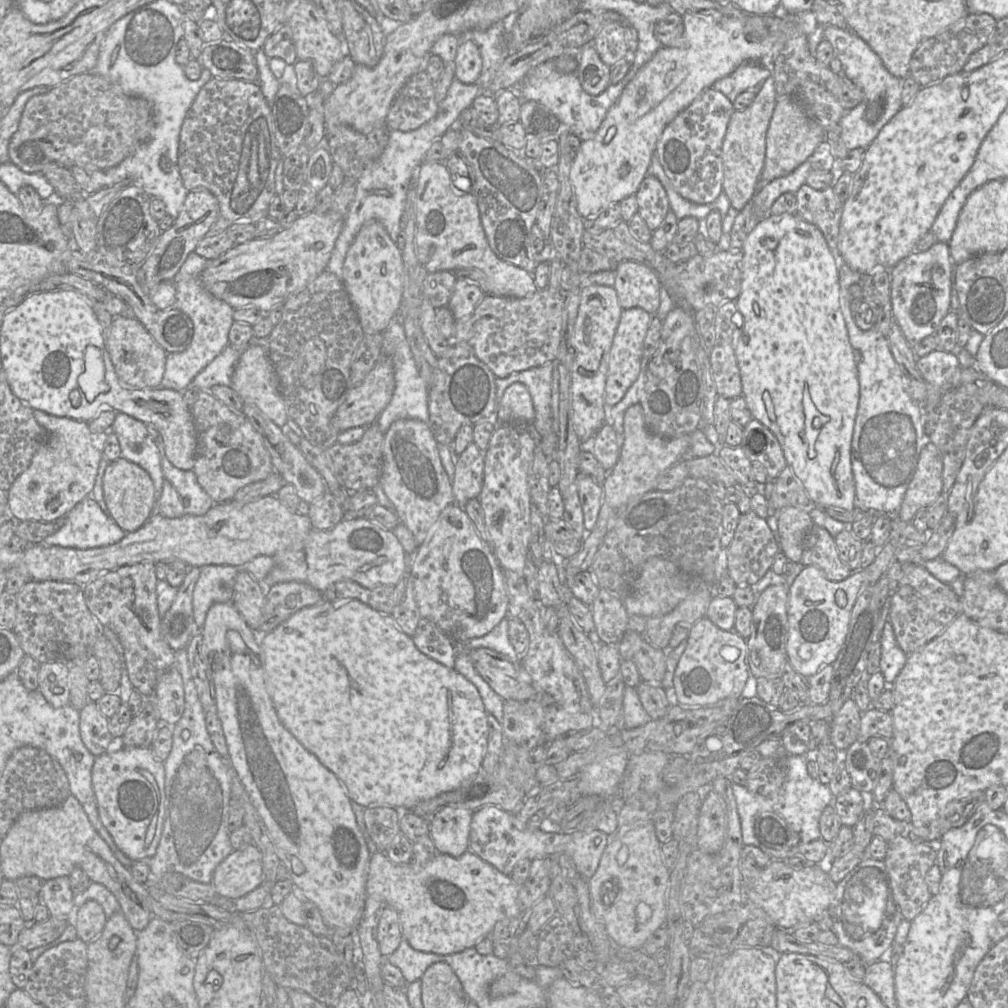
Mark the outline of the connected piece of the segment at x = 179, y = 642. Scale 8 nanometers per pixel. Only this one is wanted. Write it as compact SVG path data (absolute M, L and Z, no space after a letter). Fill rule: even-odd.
M190 567L177 595L161 619L161 633L173 651L185 648L197 632L193 615L193 591L200 576L199 567Z

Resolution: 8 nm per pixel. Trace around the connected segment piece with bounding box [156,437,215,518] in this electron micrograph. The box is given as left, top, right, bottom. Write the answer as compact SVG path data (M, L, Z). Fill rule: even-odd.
M162 437L156 438L156 445L160 452L161 467L164 477L162 493L160 499L158 500L159 513L167 518L178 518L184 515L204 515L215 504L213 499L199 485L193 470L181 470L171 464L171 462L167 459L165 455ZM181 498L189 500L189 504L187 507L183 506Z

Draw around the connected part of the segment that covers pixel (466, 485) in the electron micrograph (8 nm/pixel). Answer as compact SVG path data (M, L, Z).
M470 443L458 457L452 481L454 503L464 508L469 500L479 498L484 481L484 453Z

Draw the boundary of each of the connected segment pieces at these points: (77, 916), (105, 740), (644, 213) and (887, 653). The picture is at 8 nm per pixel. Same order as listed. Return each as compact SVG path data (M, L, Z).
M88 900L74 911L74 925L77 938L89 943L97 938L104 929L107 918L102 906L94 901Z
M90 701L79 711L80 715L80 736L85 747L98 757L114 746L114 738L111 735L108 722L98 708L95 701Z
M647 175L641 182L636 200L638 212L651 231L655 231L664 221L670 210L667 192L659 179Z
M886 621L880 639L880 671L888 685L894 685L907 665L909 655L899 647L891 621Z

